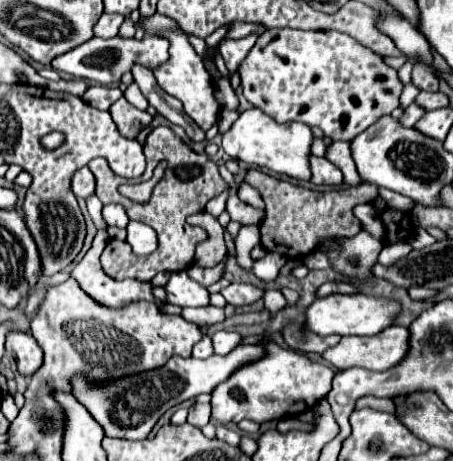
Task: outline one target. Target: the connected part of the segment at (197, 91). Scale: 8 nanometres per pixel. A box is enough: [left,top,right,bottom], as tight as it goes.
[153,29,221,131]

